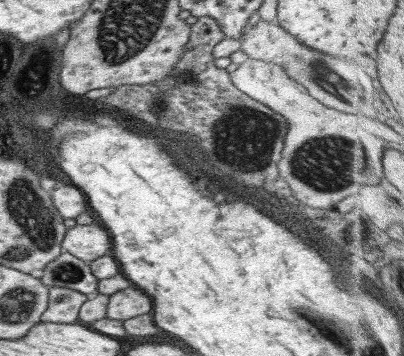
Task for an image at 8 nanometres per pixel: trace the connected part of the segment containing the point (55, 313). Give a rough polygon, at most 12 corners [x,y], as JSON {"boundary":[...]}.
{"boundary":[[51,286],[41,322],[77,322],[89,297]]}

